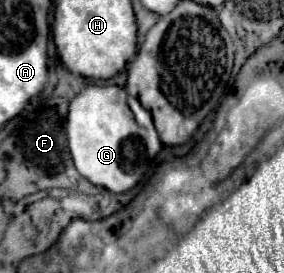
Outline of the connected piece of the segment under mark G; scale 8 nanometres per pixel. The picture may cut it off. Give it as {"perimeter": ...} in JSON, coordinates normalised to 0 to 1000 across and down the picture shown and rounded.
{"perimeter":[[[313,308],[299,315],[250,374],[243,374],[243,418],[236,418],[236,520],[243,557],[257,571],[271,630],[306,652],[335,681],[363,681],[405,711],[461,696],[496,652],[504,630],[518,630],[525,601],[567,549],[567,513],[546,484],[525,484],[518,469],[489,462],[468,432],[468,410],[447,388],[447,337],[419,315],[349,315]]]}

